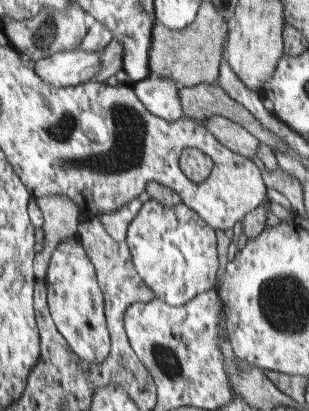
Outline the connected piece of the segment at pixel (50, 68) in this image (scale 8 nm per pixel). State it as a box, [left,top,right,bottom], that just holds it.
[32,47,102,88]

